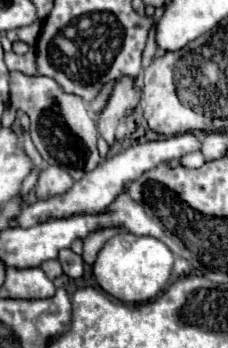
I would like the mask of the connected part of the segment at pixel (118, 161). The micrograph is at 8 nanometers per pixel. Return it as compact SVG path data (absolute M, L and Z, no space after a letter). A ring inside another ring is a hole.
M182 134L182 136L172 136L166 140L130 146L128 150L116 154L114 158L98 164L92 172L88 172L78 182L74 182L74 186L66 194L52 196L48 200L38 200L32 206L24 206L20 216L18 216L18 224L22 228L30 228L30 226L36 226L36 224L50 220L50 218L68 218L68 216L76 216L76 214L108 212L108 208L118 198L118 194L122 194L126 190L126 184L130 184L132 180L140 178L144 172L148 172L148 170L152 170L164 162L170 162L172 158L182 158L184 154L190 154L194 150L200 150L200 140L194 134Z

